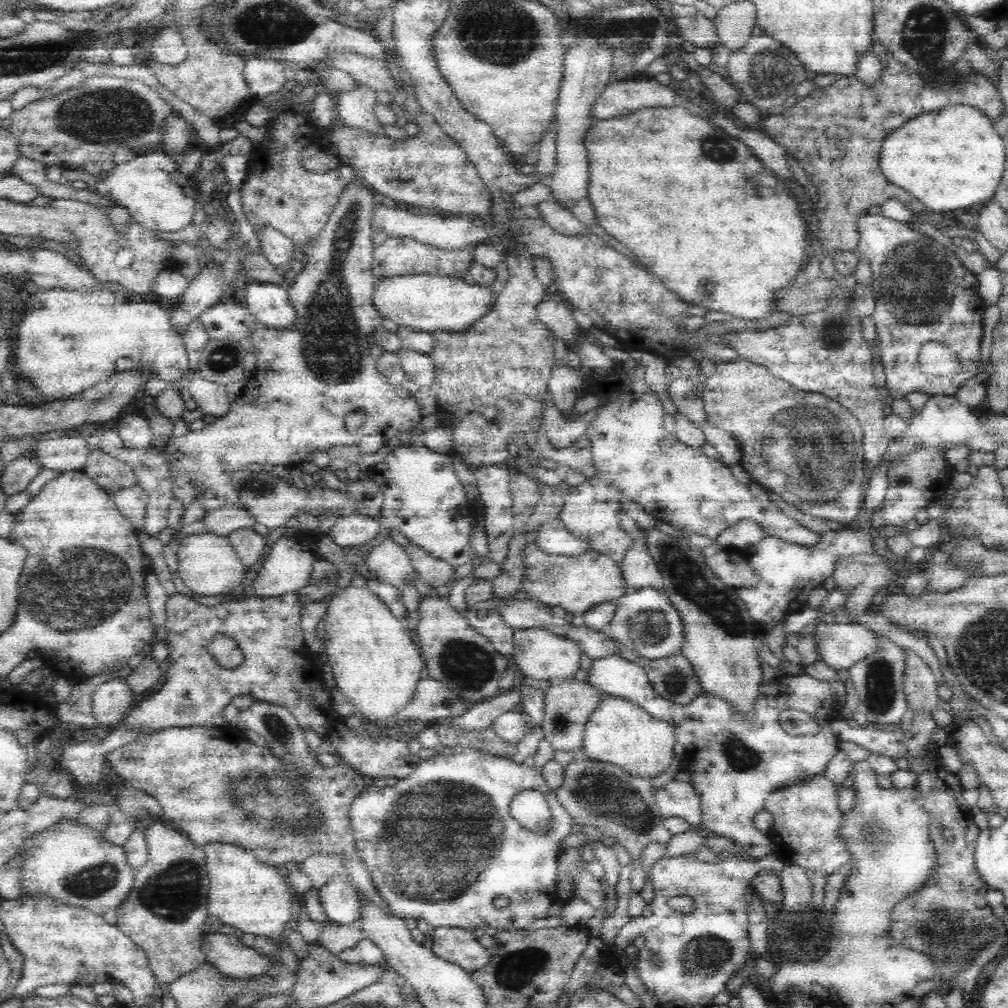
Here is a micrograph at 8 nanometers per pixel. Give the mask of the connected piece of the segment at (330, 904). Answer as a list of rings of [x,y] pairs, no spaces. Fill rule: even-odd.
[[[335,874],[319,888],[318,900],[327,922],[352,925],[360,919],[360,897],[354,884],[346,881],[346,874]]]

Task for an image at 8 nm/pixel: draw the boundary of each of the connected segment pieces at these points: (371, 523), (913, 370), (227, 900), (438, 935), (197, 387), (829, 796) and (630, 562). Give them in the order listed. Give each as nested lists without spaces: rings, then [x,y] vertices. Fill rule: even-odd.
[[[346,514],[339,517],[328,536],[337,546],[348,548],[361,546],[376,538],[379,521],[360,514]]]
[[[866,213],[862,216],[856,218],[856,227],[858,227],[858,244],[856,246],[855,252],[858,254],[860,260],[864,260],[870,264],[870,269],[872,269],[872,282],[870,288],[872,291],[873,298],[875,300],[874,312],[870,315],[874,324],[876,325],[880,343],[881,343],[881,361],[883,362],[884,372],[886,376],[884,393],[888,394],[892,398],[904,399],[910,392],[924,392],[928,396],[955,396],[955,394],[960,390],[960,387],[969,379],[978,374],[980,369],[980,340],[982,340],[982,314],[986,310],[987,304],[983,301],[979,295],[978,279],[974,276],[974,273],[966,269],[955,256],[954,252],[951,251],[950,247],[946,247],[942,243],[939,243],[932,236],[922,233],[910,226],[908,222],[898,222],[892,218],[885,217],[881,213],[871,214]],[[930,340],[935,340],[936,342],[943,342],[946,346],[949,346],[960,358],[961,371],[954,375],[953,377],[937,377],[925,375],[920,370],[920,363],[918,362],[918,350],[924,342],[930,342]]]
[[[205,844],[204,852],[209,876],[208,916],[244,934],[265,936],[280,949],[285,944],[284,926],[292,917],[291,900],[295,896],[284,872],[264,864],[253,852],[235,844]]]
[[[444,928],[434,931],[433,954],[472,973],[490,961],[488,950],[480,944],[472,929]]]
[[[189,370],[182,382],[182,387],[188,390],[196,403],[196,408],[202,414],[224,416],[230,410],[226,385],[209,380],[199,370]]]
[[[825,776],[808,779],[804,784],[794,784],[771,792],[763,803],[763,808],[772,815],[772,826],[768,837],[771,840],[772,853],[785,865],[800,865],[806,872],[814,871],[827,880],[828,876],[838,872],[842,866],[853,864],[847,838],[841,830],[845,813],[838,805],[839,789]]]
[[[638,531],[632,535],[633,542],[624,560],[620,563],[626,586],[632,590],[651,586],[656,590],[663,590],[663,578],[656,561],[648,552],[648,541],[645,532]]]

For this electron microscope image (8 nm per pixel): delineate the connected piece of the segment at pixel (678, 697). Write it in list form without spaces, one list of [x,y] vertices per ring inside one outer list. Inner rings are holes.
[[[621,646],[619,655],[644,668],[656,694],[674,704],[689,705],[702,689],[688,659],[682,652],[664,658],[650,660],[632,653],[628,647]]]

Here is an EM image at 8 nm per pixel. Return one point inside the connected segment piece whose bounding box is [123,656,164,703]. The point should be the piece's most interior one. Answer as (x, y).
(145, 678)

